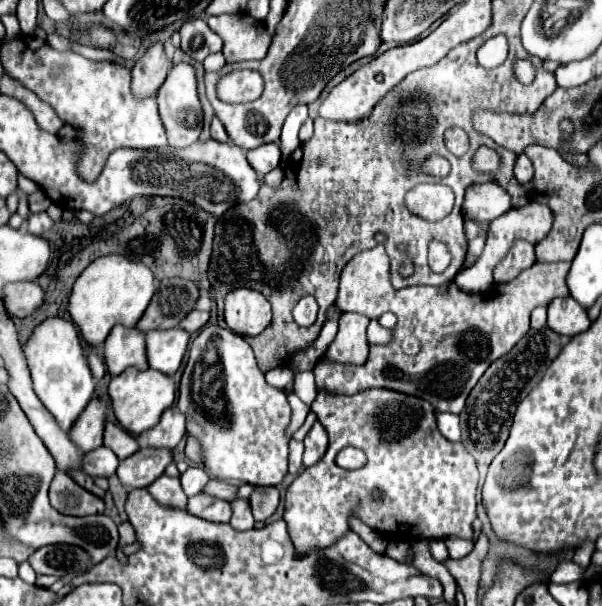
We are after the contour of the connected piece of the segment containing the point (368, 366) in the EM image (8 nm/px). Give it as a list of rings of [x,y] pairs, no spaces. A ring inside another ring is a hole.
[[[554,219],[554,227],[552,227],[552,231],[550,231],[550,235],[546,235],[544,237],[544,241],[540,241],[538,245],[536,245],[536,261],[540,261],[540,263],[534,263],[532,267],[528,267],[528,269],[524,269],[516,279],[512,279],[510,283],[504,283],[504,285],[492,285],[486,293],[466,293],[466,291],[462,291],[462,289],[458,289],[456,287],[456,283],[454,281],[446,281],[446,283],[442,283],[442,285],[438,285],[438,287],[406,287],[406,289],[394,289],[392,287],[392,283],[390,283],[390,259],[388,259],[388,255],[386,255],[386,251],[384,250],[384,241],[386,239],[385,235],[382,233],[377,233],[375,238],[378,242],[374,249],[368,249],[368,251],[362,251],[362,253],[358,253],[346,267],[344,267],[344,271],[342,271],[342,279],[340,279],[340,291],[338,291],[338,299],[336,299],[336,307],[344,312],[360,312],[361,314],[366,315],[369,319],[378,319],[381,316],[381,313],[384,311],[392,311],[396,317],[398,317],[398,325],[394,327],[394,339],[392,339],[392,343],[388,343],[388,345],[372,345],[370,347],[370,355],[368,355],[368,361],[364,363],[364,365],[342,365],[342,363],[324,363],[324,361],[320,361],[320,363],[316,363],[316,367],[314,367],[314,375],[316,375],[316,387],[320,389],[320,391],[328,391],[328,393],[342,393],[342,395],[356,395],[356,393],[360,393],[360,391],[366,391],[366,389],[374,389],[374,387],[382,387],[382,389],[392,389],[392,391],[400,391],[400,393],[406,393],[406,395],[414,395],[414,397],[420,397],[420,399],[426,399],[426,401],[430,401],[432,403],[432,407],[436,409],[436,411],[448,411],[448,413],[460,413],[462,409],[464,409],[464,403],[466,403],[466,397],[468,397],[468,393],[472,391],[472,387],[478,383],[478,379],[484,375],[484,371],[490,367],[490,363],[492,361],[496,361],[496,359],[500,359],[502,355],[506,355],[526,333],[528,333],[530,329],[530,315],[533,309],[536,307],[537,301],[540,303],[550,303],[552,299],[556,299],[556,297],[568,297],[570,293],[568,293],[568,287],[566,287],[566,273],[568,273],[568,269],[570,269],[570,263],[548,263],[548,261],[572,261],[574,259],[574,255],[576,255],[576,251],[578,251],[578,245],[580,245],[580,239],[582,239],[582,233],[584,233],[584,229],[572,229],[572,227],[568,227],[568,219]],[[408,337],[414,337],[414,341],[418,341],[418,345],[420,345],[420,349],[418,349],[418,353],[416,355],[412,355],[412,357],[408,357],[406,359],[406,351],[404,351],[404,347],[402,347],[402,341],[404,339],[408,339]]]

